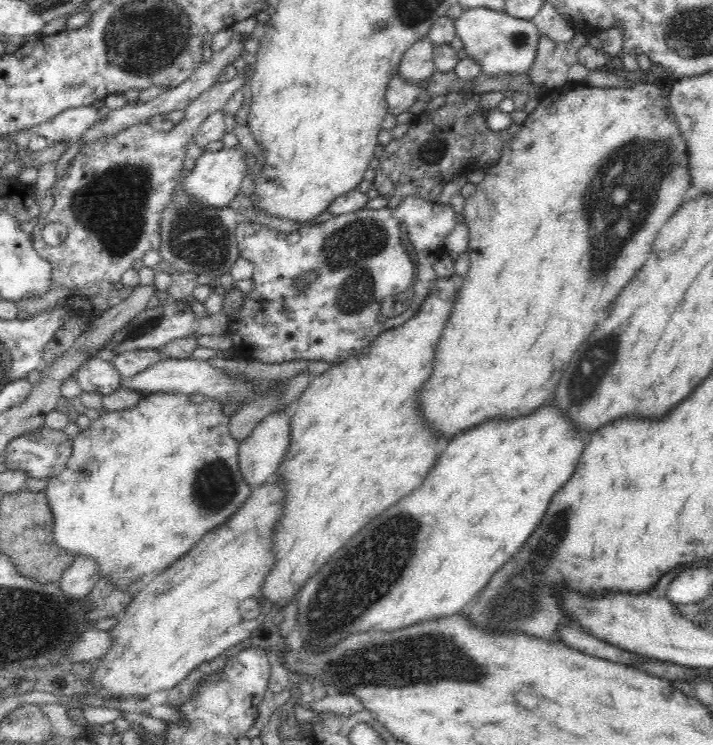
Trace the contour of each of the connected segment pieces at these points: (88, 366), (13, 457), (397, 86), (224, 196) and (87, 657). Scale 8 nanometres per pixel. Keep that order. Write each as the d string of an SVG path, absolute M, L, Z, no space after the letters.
M99 358L88 359L72 376L82 385L82 391L100 396L113 394L124 386L124 378L114 363Z
M45 424L38 429L14 437L5 448L4 464L10 469L20 469L28 471L28 476L34 478L54 478L60 474L66 466L71 453L71 439L63 430L52 430Z
M394 75L385 90L387 113L397 115L408 110L415 99L424 96L423 88L425 84L426 81L422 82L420 86L417 86L417 84L408 84L401 80L398 75Z
M241 145L227 149L222 147L218 151L203 152L197 158L190 174L183 178L184 189L192 194L192 197L200 199L204 205L214 207L226 207L239 193L240 184L248 170L248 150Z
M96 626L86 630L76 638L76 644L66 652L66 660L87 663L102 658L112 648L112 635L109 630L100 630Z

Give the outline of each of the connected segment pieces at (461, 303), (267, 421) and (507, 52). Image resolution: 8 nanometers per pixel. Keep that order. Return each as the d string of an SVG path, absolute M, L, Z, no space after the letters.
M628 75L633 82L627 88L591 87L588 84L563 84L558 88L547 89L538 97L534 110L527 114L520 130L501 150L498 161L485 170L484 178L475 184L474 193L465 199L463 222L469 228L468 256L470 266L464 276L459 290L457 302L452 306L448 323L440 336L440 344L436 350L434 374L428 380L424 392L420 394L420 404L426 420L436 428L442 437L456 435L460 431L479 425L486 418L514 418L520 414L530 414L538 404L546 400L550 392L558 386L564 370L570 366L572 354L578 346L590 336L596 328L598 314L620 294L620 290L632 280L632 276L644 266L648 254L652 252L652 242L658 230L666 224L668 216L676 212L692 194L693 186L690 178L690 161L688 161L688 143L674 119L673 113L666 109L667 97L657 81L640 75Z
M274 411L256 424L252 434L239 442L237 457L239 471L244 482L251 488L276 477L278 468L290 448L291 418L283 412Z
M501 7L468 8L453 21L455 36L463 44L468 58L480 65L480 73L488 78L494 76L525 76L530 78L536 60L541 34L532 19L514 18Z

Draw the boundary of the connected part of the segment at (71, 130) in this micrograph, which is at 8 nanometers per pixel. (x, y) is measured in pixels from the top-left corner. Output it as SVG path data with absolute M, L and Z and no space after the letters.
M80 106L66 109L46 122L31 126L28 132L41 136L48 142L69 140L79 142L80 136L95 124L98 109L93 106Z

